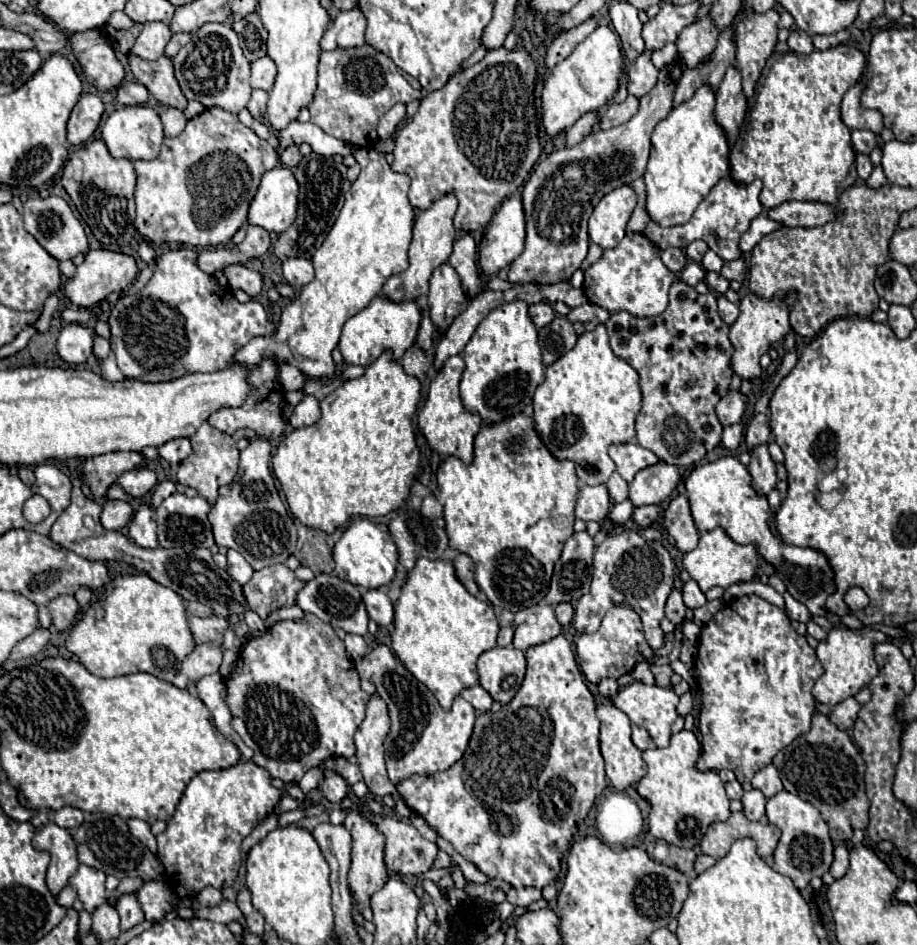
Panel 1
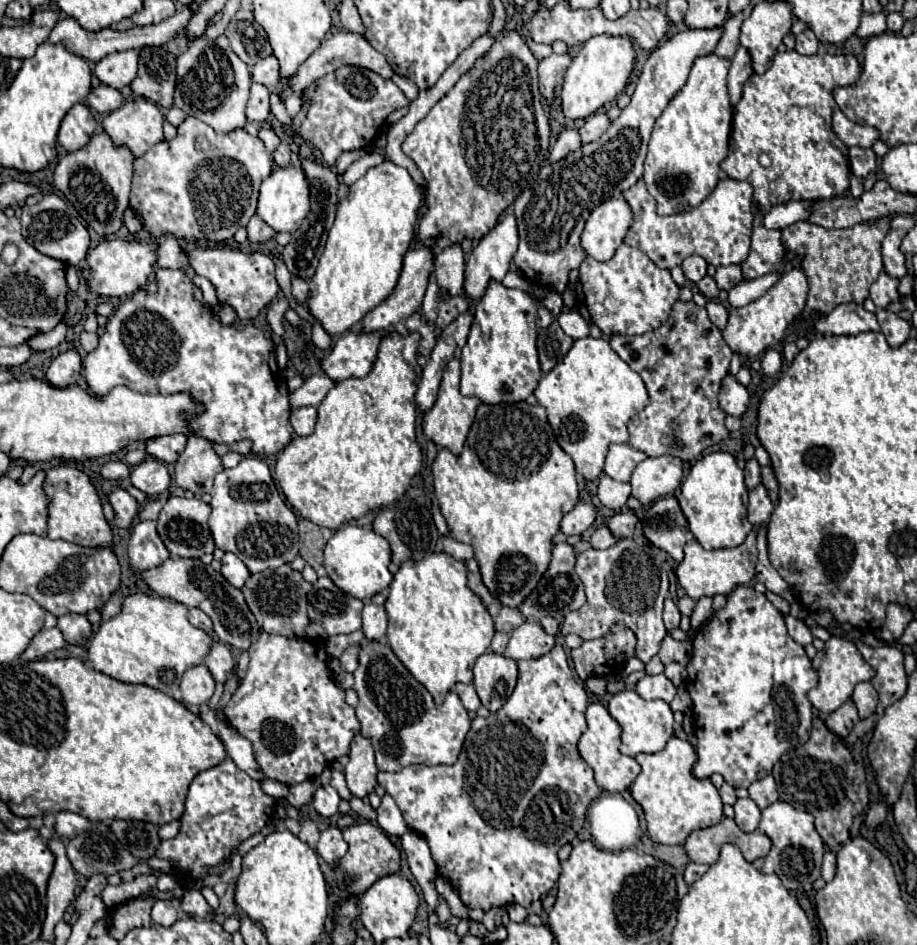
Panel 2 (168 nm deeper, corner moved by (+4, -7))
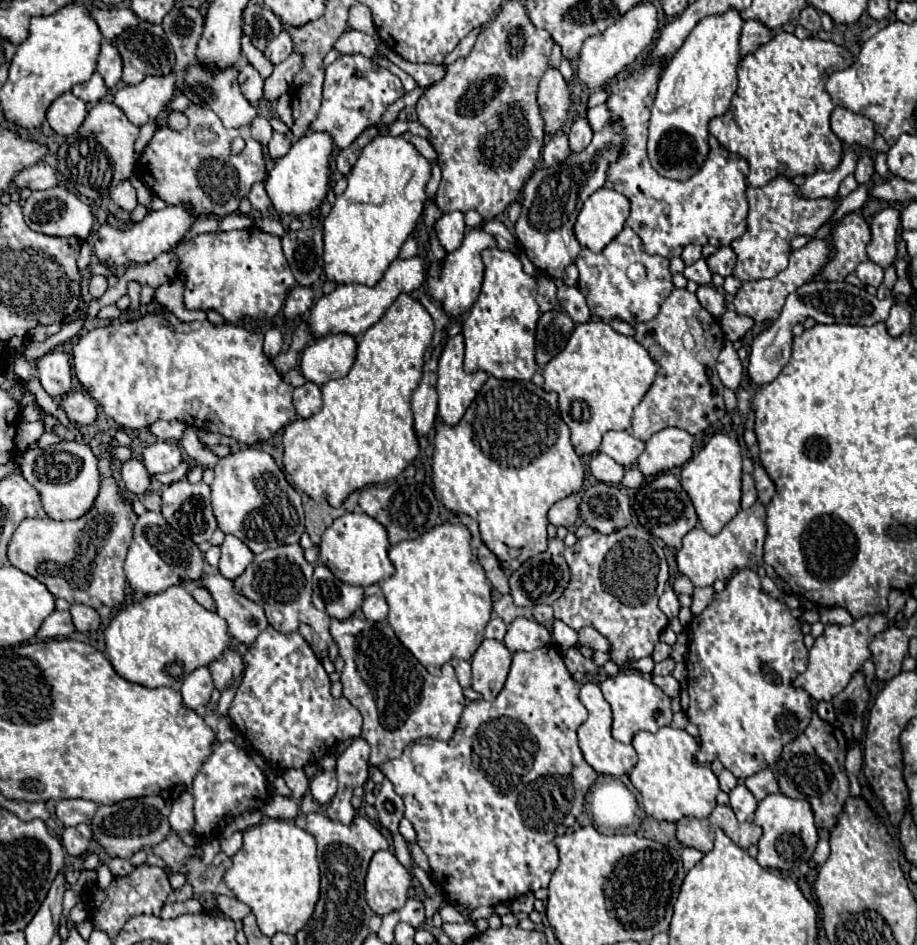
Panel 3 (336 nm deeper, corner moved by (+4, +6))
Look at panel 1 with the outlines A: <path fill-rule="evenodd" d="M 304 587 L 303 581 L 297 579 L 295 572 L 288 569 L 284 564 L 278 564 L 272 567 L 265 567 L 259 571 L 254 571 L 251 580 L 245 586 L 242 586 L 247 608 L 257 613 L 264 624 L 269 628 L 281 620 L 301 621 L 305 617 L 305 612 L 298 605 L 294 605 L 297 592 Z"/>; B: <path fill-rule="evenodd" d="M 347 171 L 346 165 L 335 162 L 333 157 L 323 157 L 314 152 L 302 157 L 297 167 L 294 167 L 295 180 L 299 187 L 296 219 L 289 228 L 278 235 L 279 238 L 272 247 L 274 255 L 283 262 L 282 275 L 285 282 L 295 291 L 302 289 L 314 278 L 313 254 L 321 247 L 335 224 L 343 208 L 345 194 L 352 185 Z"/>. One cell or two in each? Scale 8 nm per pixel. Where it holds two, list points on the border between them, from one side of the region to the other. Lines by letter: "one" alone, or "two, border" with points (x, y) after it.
A: two, border (293, 604), (278, 607), (264, 620)
B: two, border (311, 259), (296, 255), (286, 257), (283, 261)

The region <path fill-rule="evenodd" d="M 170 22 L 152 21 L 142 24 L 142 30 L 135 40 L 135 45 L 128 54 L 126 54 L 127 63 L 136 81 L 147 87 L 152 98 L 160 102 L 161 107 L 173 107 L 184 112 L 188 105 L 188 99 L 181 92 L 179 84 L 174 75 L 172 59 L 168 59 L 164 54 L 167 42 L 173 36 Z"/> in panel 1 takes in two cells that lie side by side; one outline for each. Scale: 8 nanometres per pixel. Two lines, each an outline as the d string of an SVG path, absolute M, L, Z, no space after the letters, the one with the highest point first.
M152 21L142 24L142 30L130 52L147 60L159 59L173 36L170 22Z
M131 52L126 54L126 59L136 81L147 87L152 98L160 102L161 107L185 111L188 99L181 92L175 78L172 59L164 54L159 59L147 60Z

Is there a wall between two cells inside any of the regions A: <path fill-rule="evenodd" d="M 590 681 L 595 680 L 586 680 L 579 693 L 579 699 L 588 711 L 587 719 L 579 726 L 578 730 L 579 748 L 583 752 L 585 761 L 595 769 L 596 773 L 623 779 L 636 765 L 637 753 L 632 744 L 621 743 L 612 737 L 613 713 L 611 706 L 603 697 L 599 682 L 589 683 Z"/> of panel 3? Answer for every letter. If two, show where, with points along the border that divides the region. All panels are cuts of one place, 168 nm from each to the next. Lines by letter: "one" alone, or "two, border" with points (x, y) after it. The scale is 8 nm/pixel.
A: one

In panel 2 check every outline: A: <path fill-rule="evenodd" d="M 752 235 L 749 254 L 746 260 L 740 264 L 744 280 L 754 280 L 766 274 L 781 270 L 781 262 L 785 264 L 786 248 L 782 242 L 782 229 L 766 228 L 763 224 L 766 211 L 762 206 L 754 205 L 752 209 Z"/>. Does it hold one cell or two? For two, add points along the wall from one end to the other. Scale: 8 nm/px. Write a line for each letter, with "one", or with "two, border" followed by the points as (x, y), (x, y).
A: one

